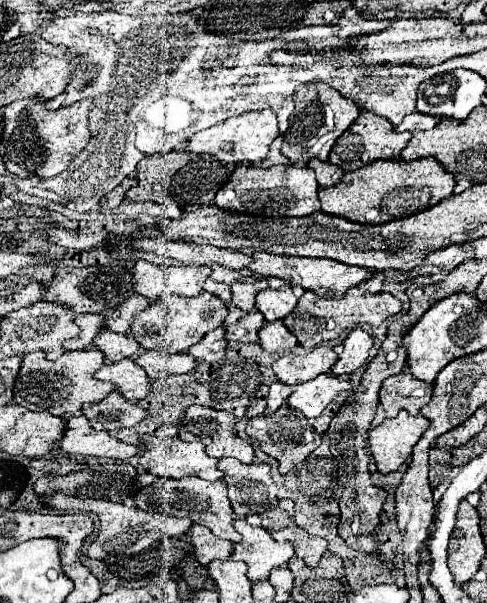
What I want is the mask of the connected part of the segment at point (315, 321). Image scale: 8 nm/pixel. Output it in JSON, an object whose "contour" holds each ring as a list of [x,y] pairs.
{"contour":[[[354,287],[354,289],[346,291],[344,297],[330,299],[330,297],[314,295],[314,291],[306,291],[300,297],[294,311],[284,319],[284,325],[298,339],[298,343],[304,349],[314,349],[316,345],[336,339],[344,331],[350,331],[362,323],[378,327],[384,319],[400,313],[400,309],[402,309],[402,303],[396,297],[392,297],[390,293],[364,293],[358,287]]]}

